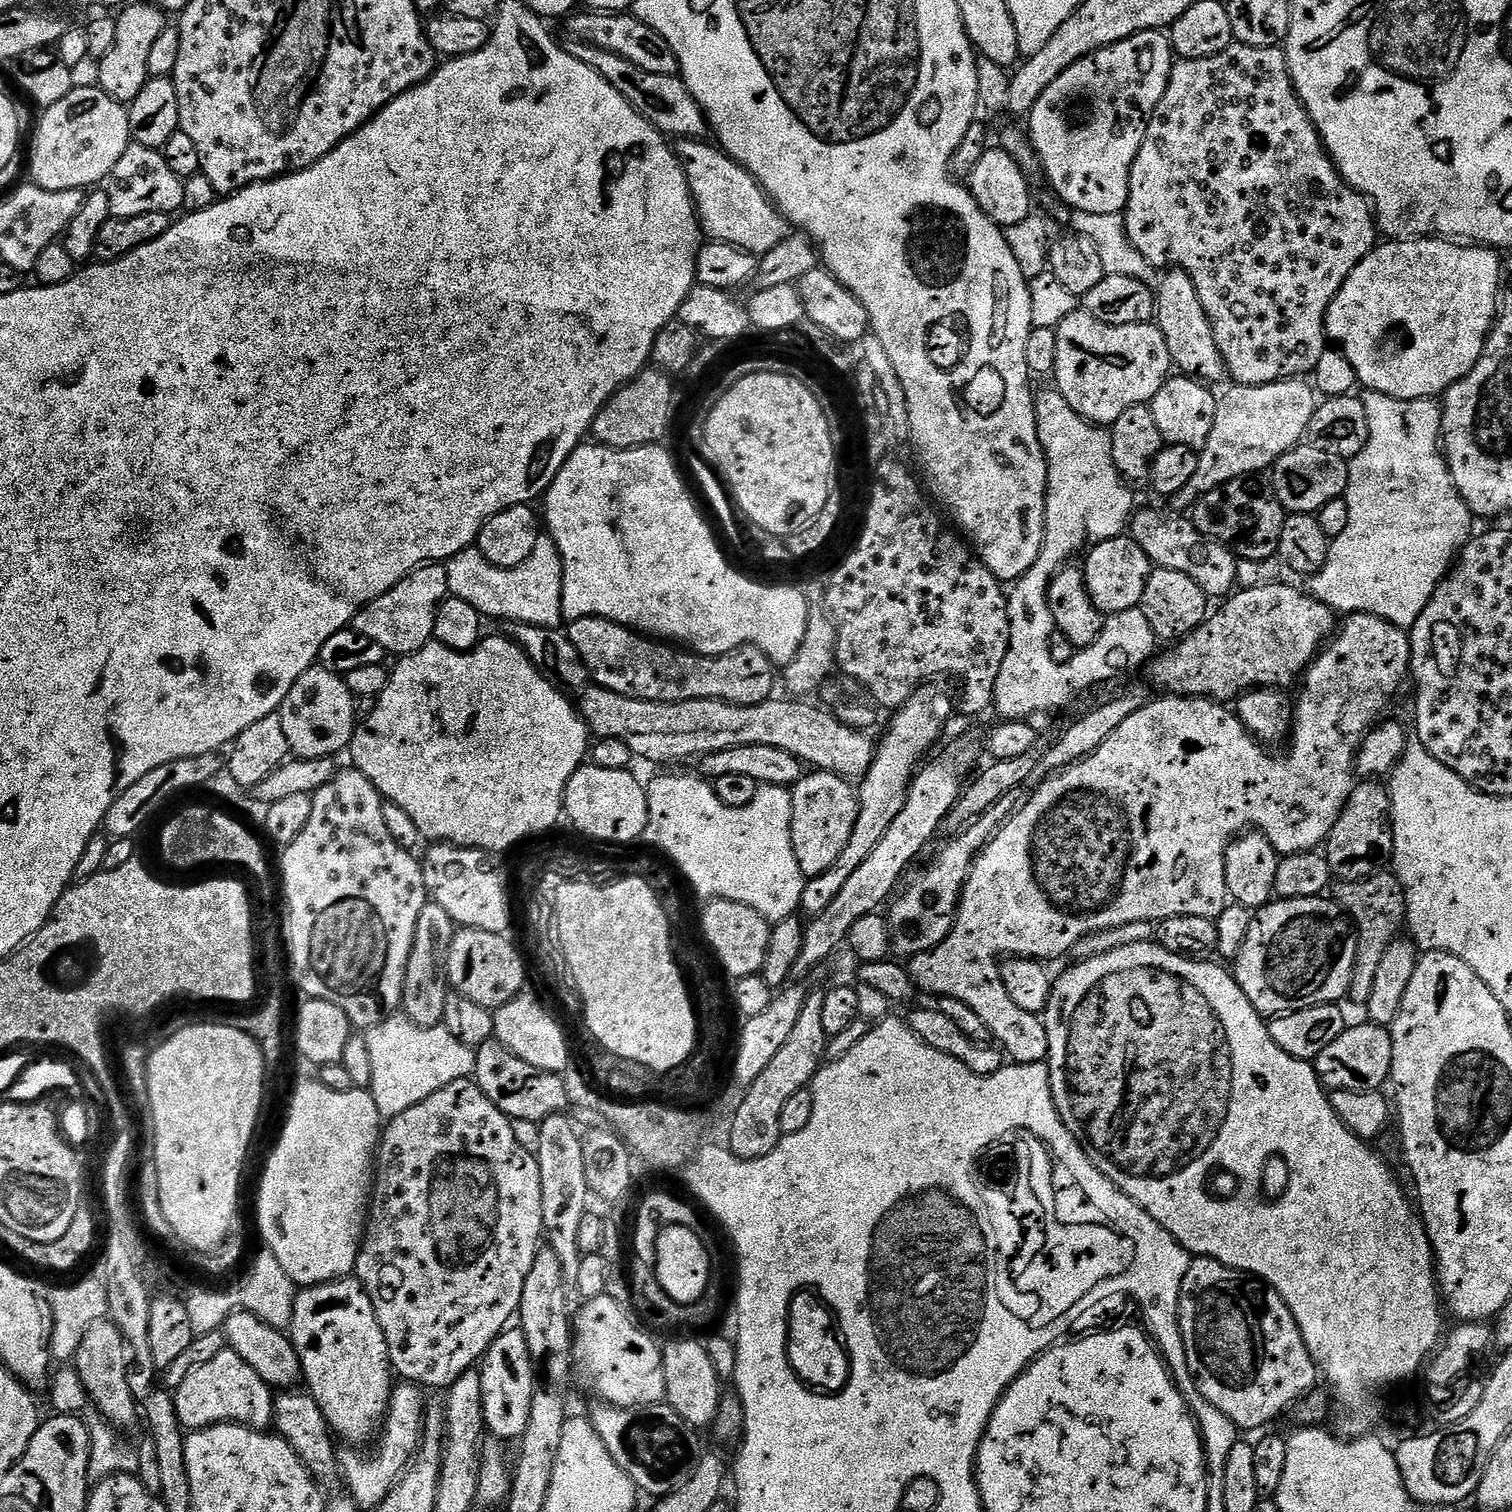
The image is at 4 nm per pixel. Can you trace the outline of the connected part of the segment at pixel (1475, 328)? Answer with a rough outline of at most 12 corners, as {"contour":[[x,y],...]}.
{"contour":[[1389,239],[1324,319],[1367,391],[1447,392],[1501,295],[1497,249]]}

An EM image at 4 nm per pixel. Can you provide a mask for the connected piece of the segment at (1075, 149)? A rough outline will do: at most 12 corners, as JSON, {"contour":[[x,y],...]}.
{"contour":[[1139,32],[1042,90],[1026,131],[1069,209],[1128,207],[1172,41]]}

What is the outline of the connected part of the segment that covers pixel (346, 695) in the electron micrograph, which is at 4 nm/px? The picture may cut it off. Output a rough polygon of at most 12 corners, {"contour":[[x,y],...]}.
{"contour":[[319,666],[278,713],[297,760],[335,757],[358,727],[347,679]]}

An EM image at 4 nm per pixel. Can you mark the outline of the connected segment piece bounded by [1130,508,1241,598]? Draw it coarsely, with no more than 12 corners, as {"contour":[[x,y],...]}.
{"contour":[[1144,508],[1132,539],[1158,568],[1178,570],[1209,598],[1237,587],[1232,549],[1191,519]]}

